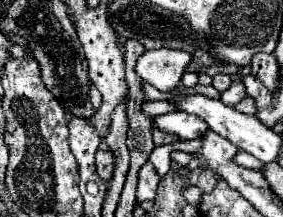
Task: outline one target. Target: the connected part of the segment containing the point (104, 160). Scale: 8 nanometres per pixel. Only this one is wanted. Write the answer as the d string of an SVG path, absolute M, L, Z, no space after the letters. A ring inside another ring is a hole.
M100 149L98 155L96 155L96 173L98 173L98 177L108 181L110 175L112 175L112 169L114 169L112 153L108 149Z

